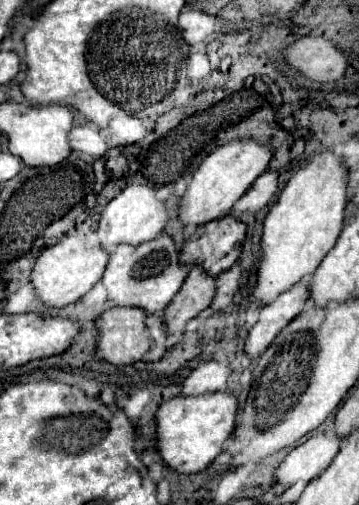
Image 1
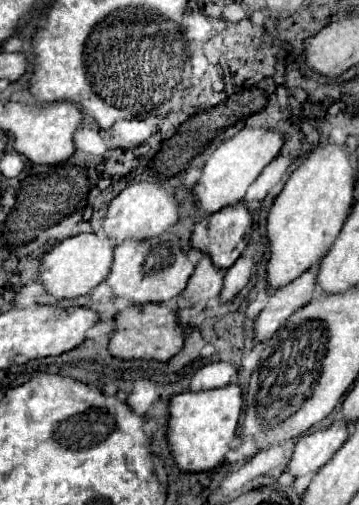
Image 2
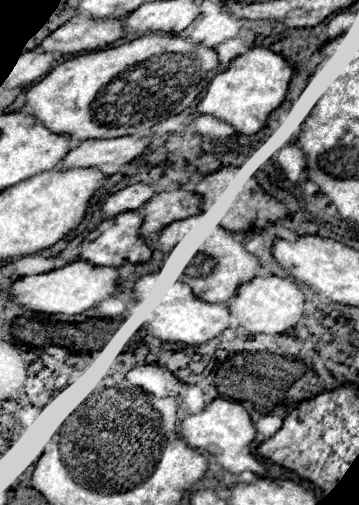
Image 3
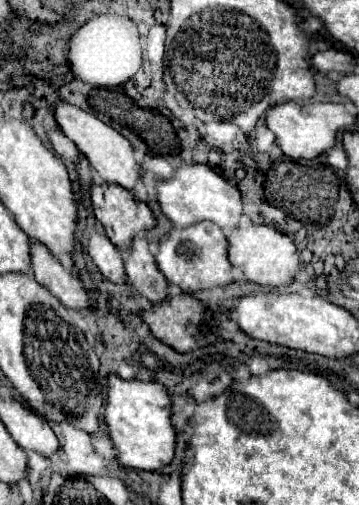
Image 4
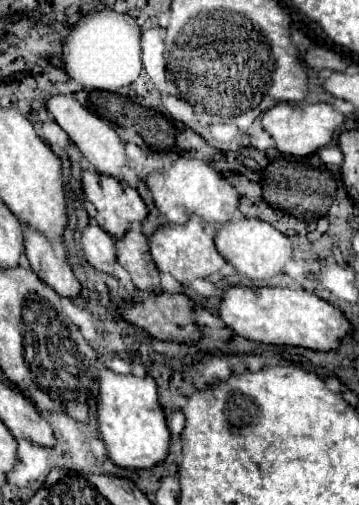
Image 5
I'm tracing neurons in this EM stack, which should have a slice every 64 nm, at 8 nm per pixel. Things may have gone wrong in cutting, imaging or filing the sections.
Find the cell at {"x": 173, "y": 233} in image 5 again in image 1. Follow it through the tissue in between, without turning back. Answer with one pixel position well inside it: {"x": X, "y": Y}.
{"x": 148, "y": 277}

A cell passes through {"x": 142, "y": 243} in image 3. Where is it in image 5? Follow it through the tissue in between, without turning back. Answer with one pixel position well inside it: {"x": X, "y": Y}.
{"x": 116, "y": 206}

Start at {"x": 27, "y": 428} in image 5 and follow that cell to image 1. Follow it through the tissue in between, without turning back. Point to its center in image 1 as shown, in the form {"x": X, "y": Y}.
{"x": 304, "y": 464}

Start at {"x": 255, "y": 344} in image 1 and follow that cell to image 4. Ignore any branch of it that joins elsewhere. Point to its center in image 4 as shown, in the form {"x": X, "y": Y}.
{"x": 49, "y": 273}

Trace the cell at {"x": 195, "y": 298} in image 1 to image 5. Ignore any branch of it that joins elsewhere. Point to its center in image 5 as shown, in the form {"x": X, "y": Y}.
{"x": 133, "y": 252}

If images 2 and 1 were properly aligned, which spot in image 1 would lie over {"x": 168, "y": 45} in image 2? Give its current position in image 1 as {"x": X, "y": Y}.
{"x": 168, "y": 45}

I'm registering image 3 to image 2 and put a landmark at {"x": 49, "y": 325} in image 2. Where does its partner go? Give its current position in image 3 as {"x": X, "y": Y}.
{"x": 332, "y": 271}

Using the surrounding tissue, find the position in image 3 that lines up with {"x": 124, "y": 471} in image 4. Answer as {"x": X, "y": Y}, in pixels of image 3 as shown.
{"x": 254, "y": 38}

